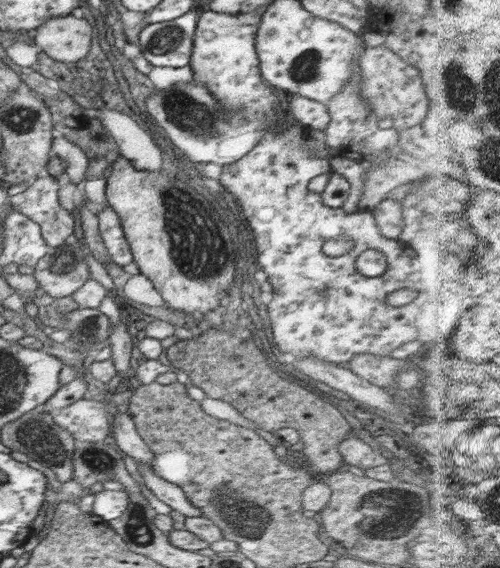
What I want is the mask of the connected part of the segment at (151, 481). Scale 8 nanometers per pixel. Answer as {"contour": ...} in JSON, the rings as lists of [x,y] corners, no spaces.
{"contour":[[[137,462],[137,468],[143,476],[145,485],[155,494],[163,503],[166,503],[175,511],[179,511],[186,516],[201,516],[201,508],[195,506],[187,494],[180,488],[174,486],[169,481],[165,481],[155,470]]]}

